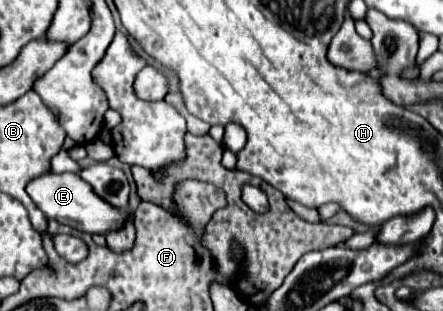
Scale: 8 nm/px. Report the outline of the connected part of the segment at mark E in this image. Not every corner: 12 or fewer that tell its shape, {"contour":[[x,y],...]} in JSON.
{"contour":[[44,173],[26,187],[58,223],[108,233],[126,211],[102,203],[78,173]]}

